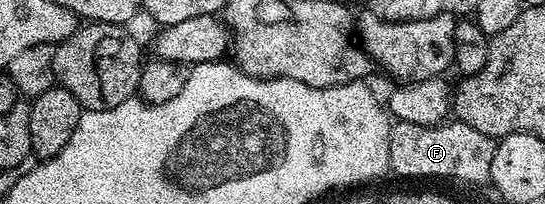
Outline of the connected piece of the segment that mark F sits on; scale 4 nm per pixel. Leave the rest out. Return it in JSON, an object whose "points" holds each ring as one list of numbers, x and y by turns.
{"points":[[458,120,444,121,442,126,422,126,396,121,389,136,390,169,396,170,403,178,456,178,459,182,486,183,491,176,495,148,496,143,493,139]]}

